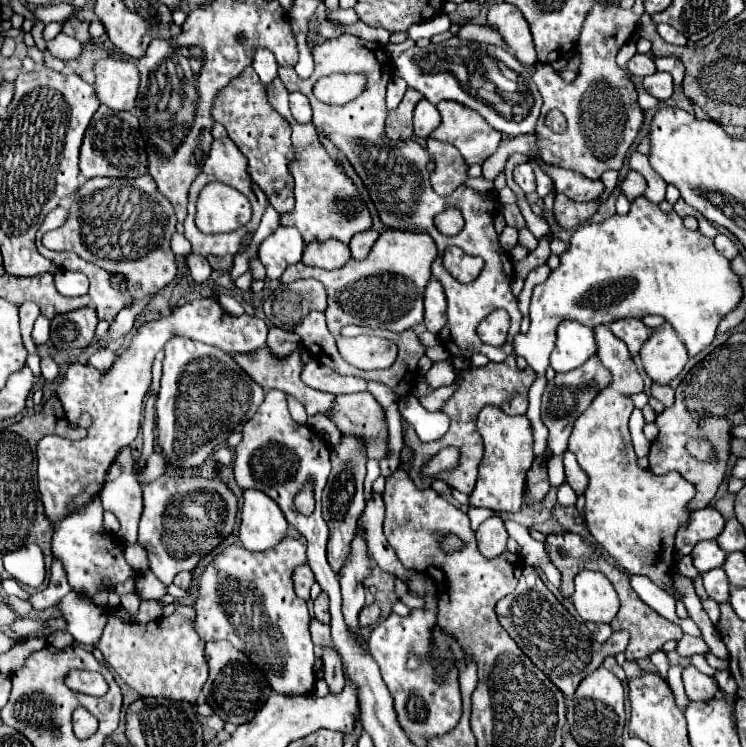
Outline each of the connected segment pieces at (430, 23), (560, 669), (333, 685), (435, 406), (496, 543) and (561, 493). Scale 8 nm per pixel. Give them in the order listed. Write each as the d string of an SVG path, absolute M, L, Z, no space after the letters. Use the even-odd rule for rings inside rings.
M444 12L435 15L434 19L430 19L426 22L412 25L407 31L408 37L417 41L421 38L430 39L432 36L448 31L451 25L451 21L448 15Z
M530 565L524 567L516 591L496 603L496 615L500 625L516 641L516 645L532 659L538 669L542 669L550 677L554 685L560 687L566 697L572 697L576 687L588 673L596 671L608 655L624 651L630 641L628 631L614 631L606 643L594 641L590 629L564 609L564 605L542 583L538 571Z
M328 645L322 649L322 661L324 661L324 681L330 687L330 693L340 693L344 687L344 667L338 651L334 645Z
M456 383L450 385L450 387L440 387L426 397L420 397L420 403L426 411L438 411L442 407L442 403L446 403L446 399L454 393L454 389L456 389Z
M490 517L486 519L478 529L476 529L476 541L478 549L482 551L484 557L498 557L506 551L506 541L508 533L504 527L504 521L500 517Z
M564 482L564 488L559 488L557 492L557 502L564 507L574 506L577 501L577 495L573 489Z

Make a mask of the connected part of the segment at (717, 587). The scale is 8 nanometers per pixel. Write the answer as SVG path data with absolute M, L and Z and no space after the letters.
M712 569L708 573L702 573L702 581L706 587L706 593L710 599L718 603L726 603L730 597L730 585L724 569Z

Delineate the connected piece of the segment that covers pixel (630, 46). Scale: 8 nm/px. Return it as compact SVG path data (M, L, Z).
M629 41L624 44L616 56L616 62L619 67L627 69L628 61L637 53L636 42Z

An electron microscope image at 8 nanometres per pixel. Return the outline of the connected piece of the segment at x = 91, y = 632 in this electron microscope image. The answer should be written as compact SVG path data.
M68 593L58 603L56 609L66 619L66 631L82 645L96 645L102 629L106 625L108 613L96 607L88 597Z

